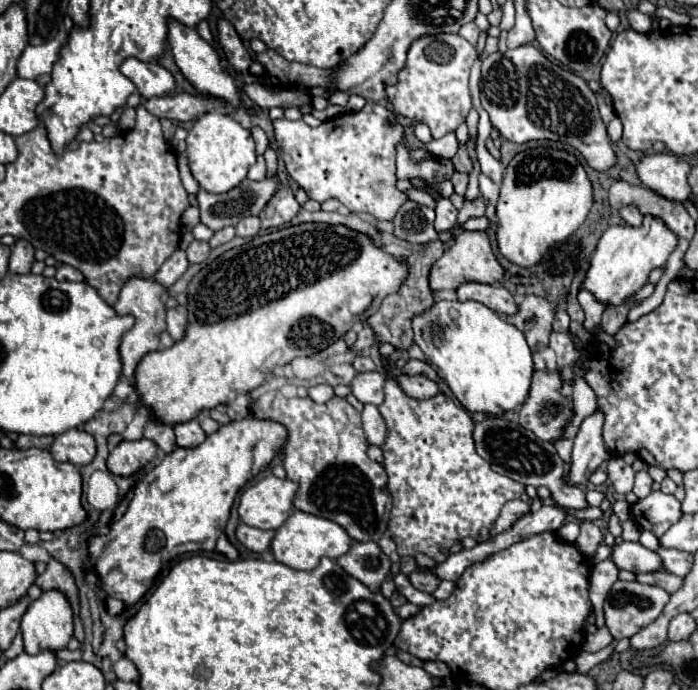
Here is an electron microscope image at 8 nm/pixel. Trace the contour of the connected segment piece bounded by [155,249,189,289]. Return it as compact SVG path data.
M177 249L177 251L163 263L163 267L157 271L155 279L159 281L159 285L163 285L165 289L169 289L169 287L185 273L187 267L189 267L189 261L185 259L185 251L183 251L183 249Z

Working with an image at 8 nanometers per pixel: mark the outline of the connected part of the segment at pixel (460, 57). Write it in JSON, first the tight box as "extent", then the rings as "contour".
{"extent":[387,35,475,139],"contour":[[[459,35],[417,39],[409,49],[407,67],[399,73],[399,83],[387,87],[387,97],[393,111],[417,123],[429,125],[433,139],[441,139],[443,135],[455,131],[473,107],[469,93],[469,71],[475,57],[475,47]]]}

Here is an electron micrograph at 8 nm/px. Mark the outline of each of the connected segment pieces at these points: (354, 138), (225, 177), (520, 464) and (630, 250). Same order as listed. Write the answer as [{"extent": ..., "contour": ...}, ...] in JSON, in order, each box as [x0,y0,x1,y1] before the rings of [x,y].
[{"extent":[273,103,409,221],"contour":[[[367,103],[361,111],[323,121],[319,127],[309,127],[305,121],[277,119],[273,131],[281,153],[285,151],[287,173],[305,189],[309,199],[323,203],[333,197],[351,211],[369,213],[379,221],[391,221],[409,199],[397,189],[395,153],[397,145],[405,143],[405,129],[391,109]]]},{"extent":[187,111,255,193],"contour":[[[223,111],[201,115],[187,135],[187,159],[191,173],[209,193],[227,193],[237,187],[247,177],[247,169],[255,163],[255,157],[255,141],[251,133]]]},{"extent":[473,415,585,509],"contour":[[[489,415],[483,421],[475,423],[473,429],[473,441],[477,447],[477,453],[493,467],[493,471],[511,477],[513,481],[519,481],[523,485],[545,485],[551,491],[551,497],[563,505],[563,507],[573,507],[573,509],[585,509],[585,491],[581,491],[577,485],[569,485],[563,475],[565,475],[565,463],[557,455],[553,443],[545,443],[537,439],[533,433],[523,429],[519,423],[507,421],[503,417],[493,417]]]},{"extent":[579,215,677,307],"contour":[[[649,215],[643,217],[641,227],[609,227],[599,239],[585,279],[579,287],[591,291],[593,297],[607,307],[621,305],[649,281],[649,273],[655,267],[663,267],[667,263],[673,247],[677,247],[677,237],[673,235],[673,231],[669,231],[665,223],[661,223],[661,219],[649,219]]]}]

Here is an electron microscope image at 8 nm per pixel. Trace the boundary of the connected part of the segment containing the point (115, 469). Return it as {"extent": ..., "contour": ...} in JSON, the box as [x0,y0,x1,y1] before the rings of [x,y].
{"extent":[107,439,157,477],"contour":[[[149,439],[139,441],[121,441],[107,459],[107,467],[113,475],[129,477],[151,463],[157,455],[157,445]]]}

